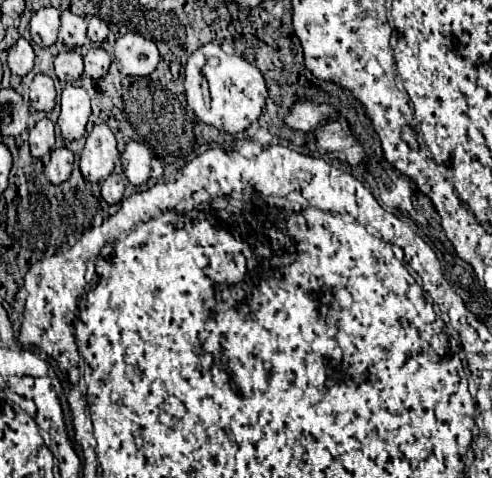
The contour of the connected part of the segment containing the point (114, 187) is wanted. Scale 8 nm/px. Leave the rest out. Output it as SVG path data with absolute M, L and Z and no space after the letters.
M111 174L103 184L101 184L101 196L107 204L117 204L123 198L123 190L125 190L125 182L119 174Z

